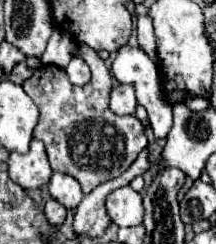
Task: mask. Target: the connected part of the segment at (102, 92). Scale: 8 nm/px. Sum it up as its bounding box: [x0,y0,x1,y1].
[23,45,149,195]

